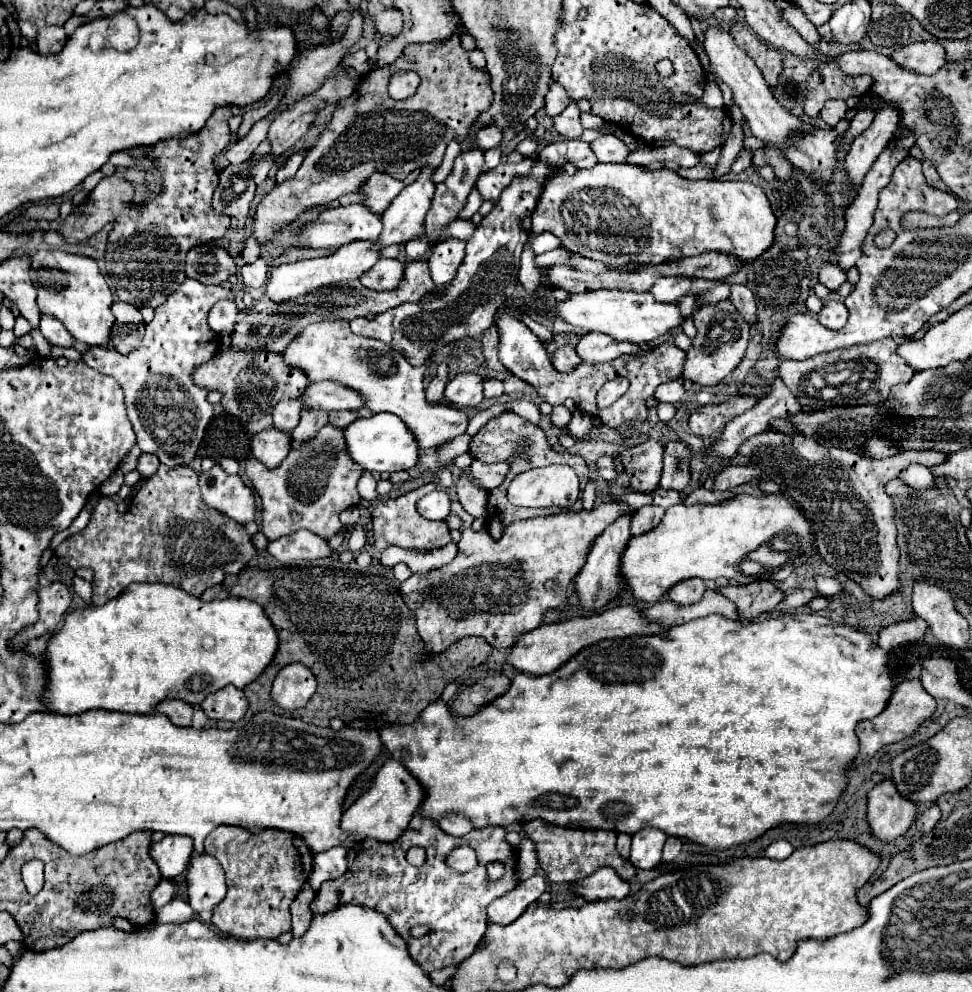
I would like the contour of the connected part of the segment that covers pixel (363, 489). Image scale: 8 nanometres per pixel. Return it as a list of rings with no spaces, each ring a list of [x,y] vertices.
[[[364,472],[362,478],[358,480],[358,492],[360,492],[360,496],[366,498],[366,500],[376,500],[376,498],[378,498],[376,480],[374,480],[368,472]]]

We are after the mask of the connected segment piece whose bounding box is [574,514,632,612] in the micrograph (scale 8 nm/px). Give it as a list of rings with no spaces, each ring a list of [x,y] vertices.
[[[622,514],[616,522],[612,522],[612,526],[608,526],[604,530],[604,534],[600,538],[596,538],[596,542],[586,558],[586,564],[582,566],[582,570],[578,572],[578,576],[574,580],[582,606],[590,612],[596,612],[598,608],[602,608],[612,598],[616,598],[618,594],[624,592],[622,582],[620,582],[620,554],[622,554],[626,542],[630,540],[630,522],[632,522],[632,514]]]

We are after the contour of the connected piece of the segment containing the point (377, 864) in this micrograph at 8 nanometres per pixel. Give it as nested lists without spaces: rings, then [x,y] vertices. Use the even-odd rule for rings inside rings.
[[[418,812],[412,816],[410,828],[406,828],[398,840],[364,840],[352,848],[354,852],[350,852],[348,872],[338,880],[328,880],[322,884],[310,904],[312,914],[326,914],[348,902],[382,912],[394,930],[404,938],[410,956],[426,974],[454,966],[456,962],[468,958],[484,936],[488,904],[512,892],[514,886],[520,886],[516,848],[508,844],[504,828],[472,830],[462,838],[454,838]],[[460,844],[472,844],[472,850],[478,856],[478,866],[466,874],[450,868],[446,862],[446,856]],[[412,846],[422,846],[426,850],[426,862],[420,868],[406,862],[406,852]],[[498,860],[506,864],[508,874],[490,884],[486,880],[486,864]],[[414,924],[428,924],[430,932],[422,938],[410,938],[410,928]]]

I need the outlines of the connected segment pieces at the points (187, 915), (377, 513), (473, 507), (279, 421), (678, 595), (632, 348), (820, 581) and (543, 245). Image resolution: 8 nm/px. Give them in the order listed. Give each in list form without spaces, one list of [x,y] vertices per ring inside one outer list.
[[[170,902],[156,910],[158,924],[184,924],[194,916],[194,910],[186,902]]]
[[[430,482],[430,484],[424,484],[418,490],[412,490],[400,498],[382,500],[376,504],[376,508],[374,508],[374,540],[376,542],[374,544],[378,550],[384,550],[386,546],[392,546],[392,544],[402,546],[402,548],[438,548],[438,546],[444,546],[452,540],[450,528],[444,520],[438,520],[438,522],[426,520],[416,510],[418,500],[436,488],[438,488],[438,484]]]
[[[464,474],[458,480],[458,496],[460,496],[460,504],[464,506],[464,510],[468,514],[472,514],[474,518],[486,518],[486,498],[488,492],[480,486],[476,486],[472,480],[468,480]]]
[[[282,400],[274,408],[274,428],[290,434],[296,424],[300,422],[300,412],[302,412],[302,402],[296,400]]]
[[[690,578],[690,580],[684,580],[684,582],[676,584],[676,586],[672,586],[668,594],[670,594],[672,602],[688,606],[688,604],[700,602],[704,590],[706,590],[704,580],[700,580],[700,578]]]
[[[600,332],[584,334],[576,344],[576,354],[580,354],[580,360],[592,364],[612,362],[622,354],[636,354],[636,352],[640,352],[640,346],[632,342],[616,342],[610,336]]]
[[[814,576],[814,582],[816,582],[816,590],[820,594],[826,594],[826,596],[834,596],[838,590],[840,590],[840,584],[828,576]]]
[[[526,230],[526,240],[530,242],[530,246],[532,246],[532,250],[534,250],[536,254],[554,250],[554,248],[558,248],[558,244],[560,244],[560,240],[558,240],[554,234],[550,234],[550,232],[534,234],[532,230]]]

